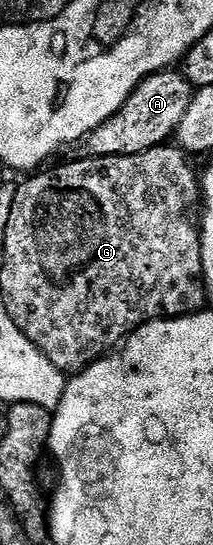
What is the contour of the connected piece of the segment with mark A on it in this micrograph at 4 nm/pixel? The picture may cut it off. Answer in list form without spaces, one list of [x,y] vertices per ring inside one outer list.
[[[166,69],[149,75],[111,118],[85,136],[84,154],[89,157],[123,157],[168,144],[176,136],[177,126],[183,121],[183,113],[187,113],[194,94],[193,84],[180,70]]]

